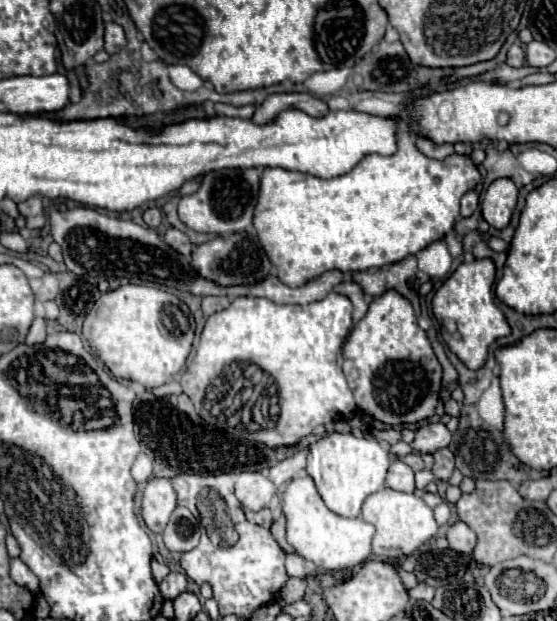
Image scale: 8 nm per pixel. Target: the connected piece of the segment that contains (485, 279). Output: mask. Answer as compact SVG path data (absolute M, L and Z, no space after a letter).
M488 258L460 264L432 300L432 312L440 322L440 334L444 342L470 370L480 370L486 364L488 346L496 338L510 334L510 326L504 314L494 304L494 280L496 268Z

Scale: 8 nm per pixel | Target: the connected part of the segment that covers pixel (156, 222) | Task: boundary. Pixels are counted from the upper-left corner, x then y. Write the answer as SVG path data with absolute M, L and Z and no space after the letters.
M152 206L152 208L144 210L144 222L146 222L150 228L158 228L158 226L160 226L160 220L162 220L162 212L160 212L160 208Z

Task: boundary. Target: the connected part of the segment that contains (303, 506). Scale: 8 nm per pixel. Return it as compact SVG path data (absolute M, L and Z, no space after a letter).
M310 476L294 478L288 484L282 496L282 512L286 516L288 542L300 556L304 556L316 568L346 570L364 564L372 554L374 526L370 526L362 518L342 518L328 510Z

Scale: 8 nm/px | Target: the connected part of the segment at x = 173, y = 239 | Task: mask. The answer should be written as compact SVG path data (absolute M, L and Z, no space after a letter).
M170 228L168 232L166 232L166 236L164 236L164 240L174 248L174 250L178 250L180 254L184 254L184 256L190 256L192 254L192 242L190 242L190 238L184 234L184 232L180 232L180 230L176 230L176 228Z

